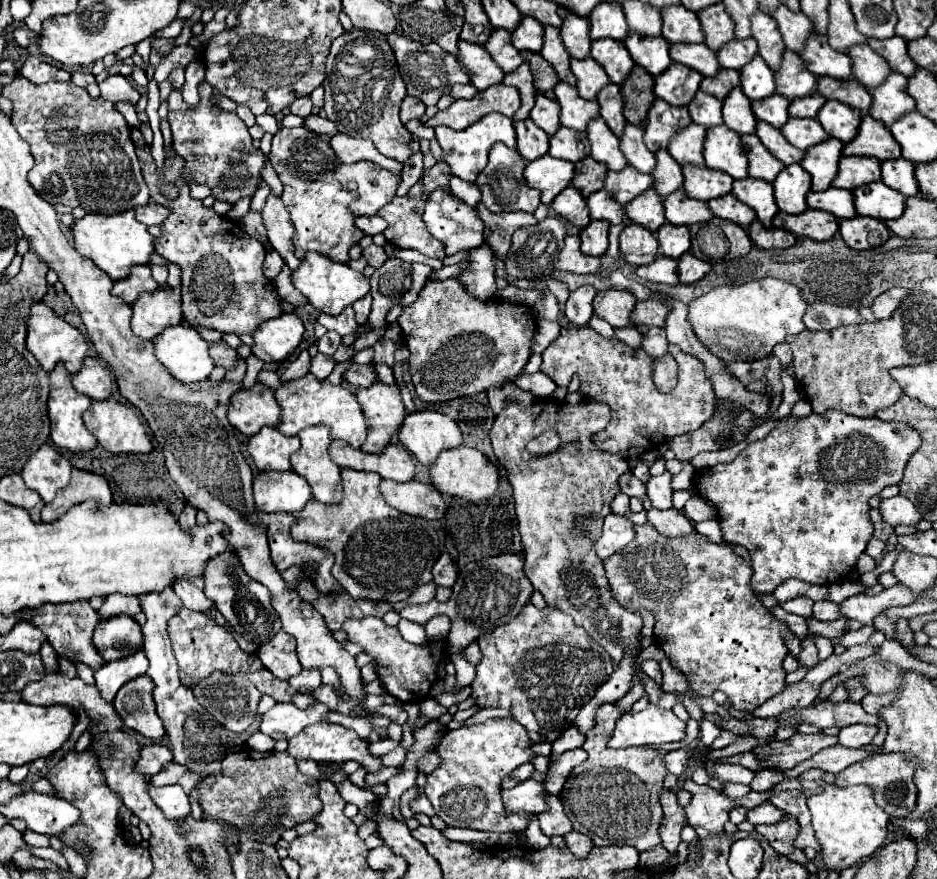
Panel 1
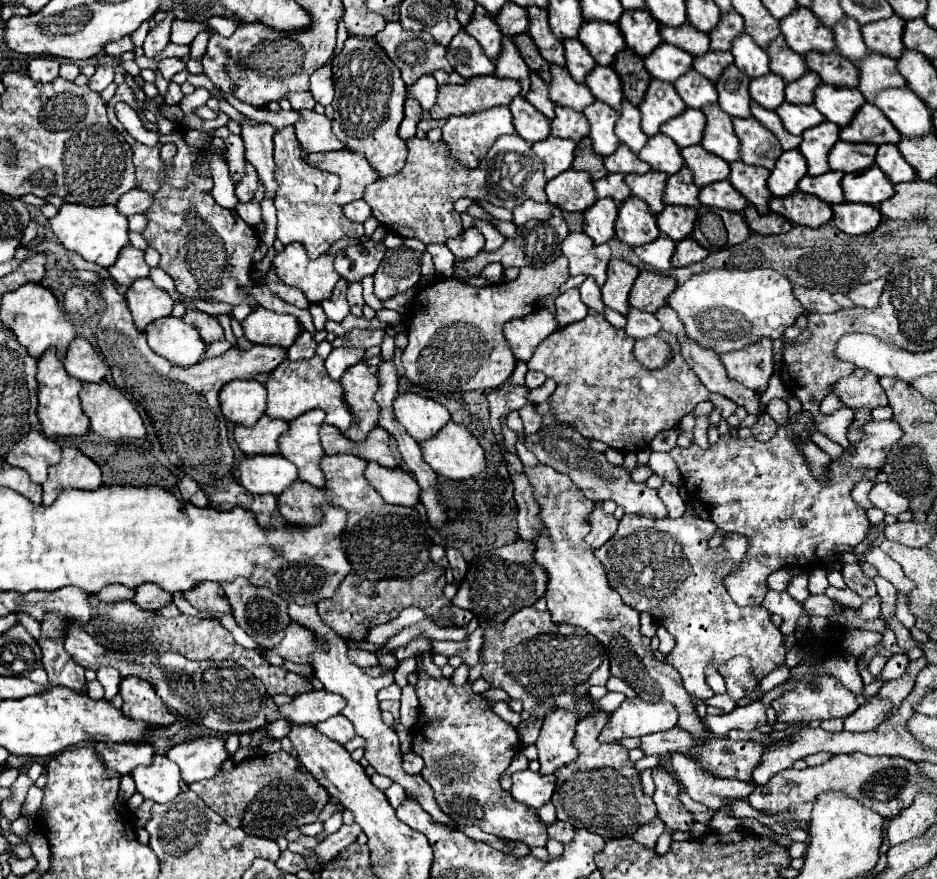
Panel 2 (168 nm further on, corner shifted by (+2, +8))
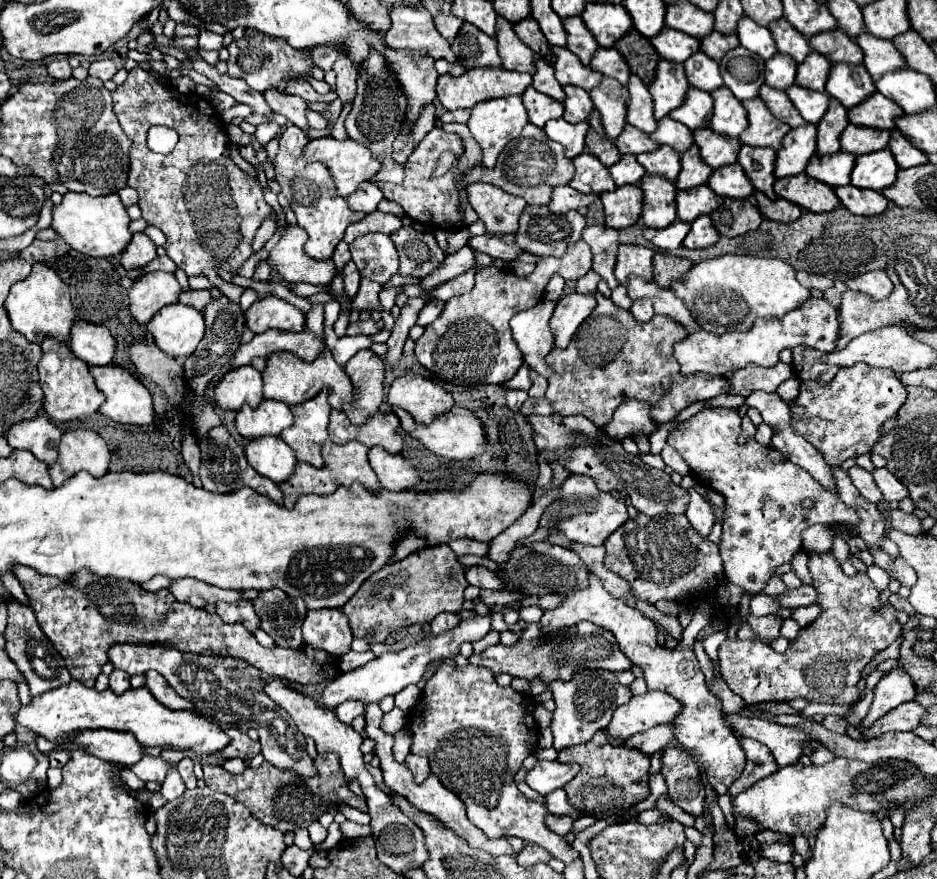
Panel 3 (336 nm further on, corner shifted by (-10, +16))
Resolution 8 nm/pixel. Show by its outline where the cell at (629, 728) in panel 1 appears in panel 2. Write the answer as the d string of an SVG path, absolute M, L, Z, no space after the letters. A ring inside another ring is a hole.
M627 698L613 714L599 734L599 742L619 742L627 736L645 736L677 726L677 708L669 702L645 702L641 698Z

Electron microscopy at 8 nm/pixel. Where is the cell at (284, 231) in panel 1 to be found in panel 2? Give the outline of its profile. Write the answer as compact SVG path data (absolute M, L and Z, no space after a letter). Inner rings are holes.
M251 120L241 122L241 138L245 142L245 158L255 166L265 190L275 196L275 162L273 162L273 134L275 128L269 124L255 124Z

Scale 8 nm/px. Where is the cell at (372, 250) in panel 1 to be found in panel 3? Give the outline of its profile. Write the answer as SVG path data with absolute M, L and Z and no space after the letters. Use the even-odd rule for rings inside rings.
M365 234L349 244L353 262L363 278L379 284L389 282L399 268L399 256L387 234Z

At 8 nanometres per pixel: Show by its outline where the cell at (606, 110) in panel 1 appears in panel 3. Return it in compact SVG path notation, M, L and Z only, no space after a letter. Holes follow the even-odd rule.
M599 48L591 60L591 68L601 72L603 76L619 80L623 86L629 84L631 70L627 68L627 62L615 48Z

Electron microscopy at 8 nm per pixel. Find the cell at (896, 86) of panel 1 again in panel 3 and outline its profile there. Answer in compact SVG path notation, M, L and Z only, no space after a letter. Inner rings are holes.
M863 32L861 36L857 36L855 42L861 46L865 54L863 64L873 80L879 80L883 74L895 72L907 66L903 54L899 54L899 50L893 46L891 40L881 40L871 36L869 32Z

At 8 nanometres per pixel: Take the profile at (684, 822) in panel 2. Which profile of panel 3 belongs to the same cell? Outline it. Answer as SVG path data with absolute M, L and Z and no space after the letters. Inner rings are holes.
M669 746L661 756L661 764L671 802L695 818L703 816L705 786L695 760L679 746Z

